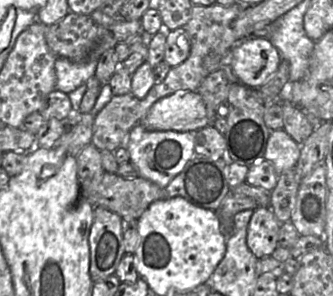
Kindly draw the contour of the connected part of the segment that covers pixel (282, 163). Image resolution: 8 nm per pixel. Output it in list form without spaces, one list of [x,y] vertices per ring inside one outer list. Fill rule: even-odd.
[[[280,129],[270,132],[264,158],[281,174],[296,166],[300,152],[300,144],[284,129]]]

